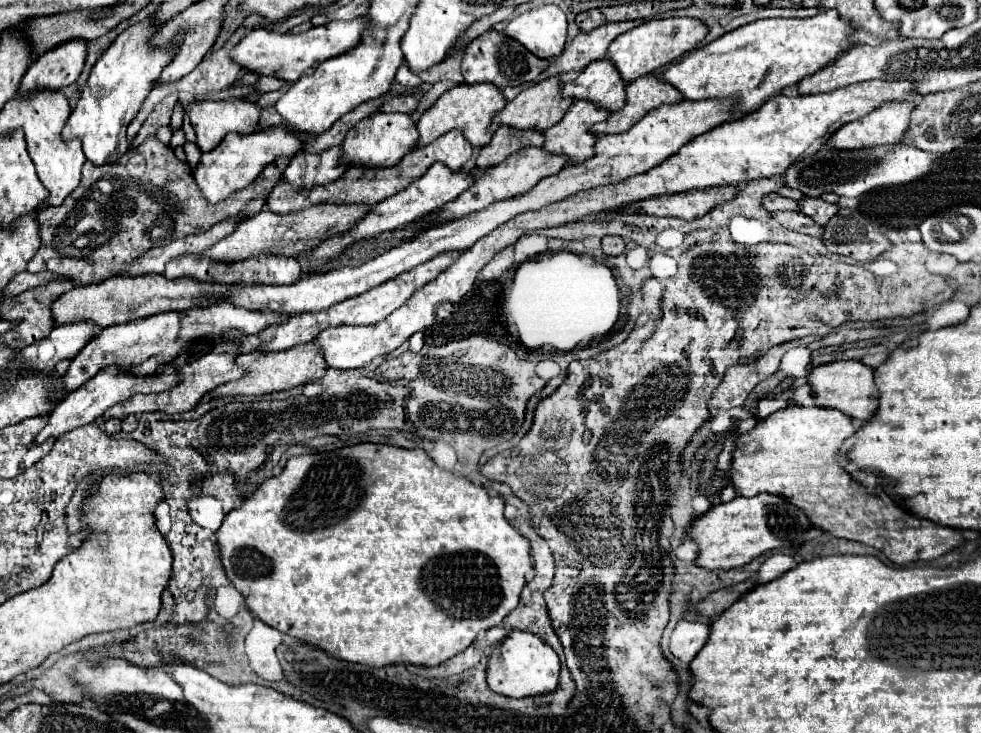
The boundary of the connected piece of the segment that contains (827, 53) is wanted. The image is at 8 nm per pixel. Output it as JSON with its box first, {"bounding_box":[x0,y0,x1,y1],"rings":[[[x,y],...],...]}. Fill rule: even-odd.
{"bounding_box":[662,10,854,120],"rings":[[[834,10],[820,12],[812,18],[758,20],[734,32],[726,32],[704,48],[690,52],[680,62],[670,64],[662,76],[690,102],[734,98],[732,120],[738,120],[758,110],[766,100],[778,96],[782,88],[796,84],[804,76],[836,60],[852,46],[848,42],[850,32],[854,32],[854,26],[846,24]]]}

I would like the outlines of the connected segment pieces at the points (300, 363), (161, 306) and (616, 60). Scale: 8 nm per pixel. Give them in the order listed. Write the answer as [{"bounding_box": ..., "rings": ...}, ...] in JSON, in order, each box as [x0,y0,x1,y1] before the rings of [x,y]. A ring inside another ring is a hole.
[{"bounding_box":[208,344,328,398],"rings":[[[300,344],[300,346],[294,346],[290,350],[282,350],[282,352],[250,352],[250,354],[240,354],[240,356],[236,356],[236,362],[240,364],[240,368],[246,370],[246,374],[240,380],[232,380],[228,384],[220,384],[212,392],[208,392],[210,398],[262,396],[262,394],[270,394],[270,392],[292,390],[296,386],[304,386],[308,382],[314,382],[314,380],[322,378],[326,368],[328,368],[314,344]]]},{"bounding_box":[52,274,228,328],"rings":[[[146,274],[138,278],[108,278],[100,284],[90,286],[74,286],[72,290],[64,292],[58,300],[52,302],[52,316],[54,324],[68,324],[78,320],[92,320],[100,328],[112,324],[124,324],[128,320],[146,318],[166,310],[184,310],[192,306],[206,306],[206,302],[198,302],[204,294],[222,294],[228,286],[210,284],[210,282],[196,282],[190,278],[166,280],[162,274]]]},{"bounding_box":[608,18,708,82],"rings":[[[664,18],[664,20],[648,20],[640,26],[632,28],[630,32],[624,32],[618,36],[610,48],[608,48],[608,60],[614,64],[614,68],[620,72],[622,80],[632,82],[640,76],[652,74],[656,68],[666,66],[680,58],[682,54],[696,48],[698,42],[704,40],[708,34],[708,28],[704,22],[696,18]]]}]

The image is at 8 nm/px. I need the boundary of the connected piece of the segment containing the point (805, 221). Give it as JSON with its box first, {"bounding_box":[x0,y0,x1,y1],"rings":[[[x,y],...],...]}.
{"bounding_box":[772,212,822,238],"rings":[[[774,212],[772,216],[784,228],[790,228],[790,230],[796,230],[796,232],[804,232],[804,234],[822,238],[822,226],[814,224],[814,220],[810,220],[810,216],[806,216],[802,212]]]}

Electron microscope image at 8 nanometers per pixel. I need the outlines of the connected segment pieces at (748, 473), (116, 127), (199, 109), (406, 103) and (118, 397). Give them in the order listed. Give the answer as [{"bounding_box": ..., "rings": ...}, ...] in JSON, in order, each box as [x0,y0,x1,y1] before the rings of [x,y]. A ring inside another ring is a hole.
[{"bounding_box":[728,404,964,564],"rings":[[[790,404],[774,414],[770,414],[764,422],[758,422],[754,430],[746,432],[744,436],[736,438],[736,452],[732,458],[732,468],[728,472],[732,486],[740,492],[741,496],[752,497],[759,493],[780,494],[788,498],[792,504],[802,508],[814,526],[838,536],[856,540],[868,546],[874,546],[882,550],[892,562],[896,564],[908,564],[916,560],[934,560],[954,548],[958,548],[964,538],[960,530],[950,526],[934,524],[932,520],[918,518],[898,502],[894,502],[888,494],[886,498],[870,494],[860,482],[856,482],[840,464],[838,464],[838,450],[842,442],[856,432],[854,420],[840,410],[832,408],[804,408]]]},{"bounding_box":[62,16,170,166],"rings":[[[148,16],[146,20],[124,30],[122,36],[112,42],[104,56],[94,64],[80,100],[62,130],[64,142],[74,138],[82,142],[82,150],[94,166],[110,164],[128,152],[130,144],[126,140],[126,128],[138,114],[148,92],[154,88],[162,68],[170,62],[170,48],[148,46],[148,40],[158,28],[160,26],[154,26],[154,18]]]},{"bounding_box":[186,98,260,152],"rings":[[[228,98],[228,100],[220,100],[220,102],[194,102],[194,104],[190,104],[190,108],[186,108],[186,112],[188,112],[194,132],[196,132],[196,144],[202,152],[214,150],[224,140],[224,136],[230,132],[236,132],[240,136],[252,134],[258,126],[258,118],[260,118],[260,108],[256,104],[238,100],[238,98]]]},{"bounding_box":[382,96,418,114],"rings":[[[398,96],[398,98],[390,98],[388,102],[384,102],[382,112],[404,112],[404,114],[412,114],[418,108],[418,98],[416,96]]]},{"bounding_box":[34,366,178,444],"rings":[[[164,366],[162,370],[158,370],[158,374],[160,374],[158,380],[156,378],[144,380],[144,378],[134,378],[130,374],[124,374],[118,368],[106,368],[106,370],[98,372],[98,376],[94,376],[94,380],[90,380],[90,384],[78,388],[78,392],[72,392],[70,396],[66,396],[66,400],[62,400],[62,404],[58,404],[58,408],[54,408],[54,414],[48,418],[48,424],[40,430],[40,434],[36,436],[34,442],[42,444],[48,438],[60,438],[60,436],[64,436],[66,432],[70,432],[78,426],[94,422],[108,408],[112,408],[118,402],[128,400],[130,396],[134,396],[138,392],[158,392],[158,390],[164,390],[164,388],[172,388],[172,384],[178,382],[178,370],[176,368]]]}]

